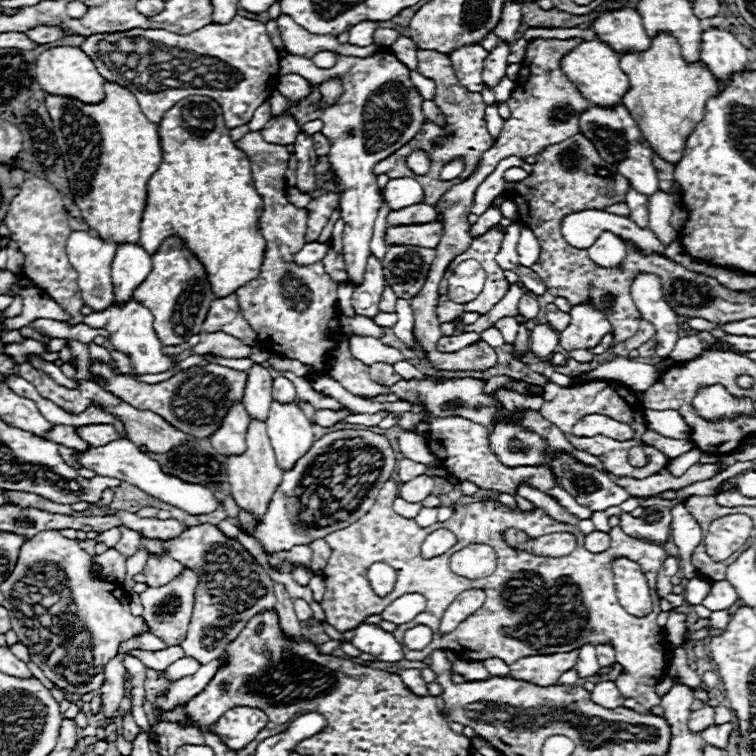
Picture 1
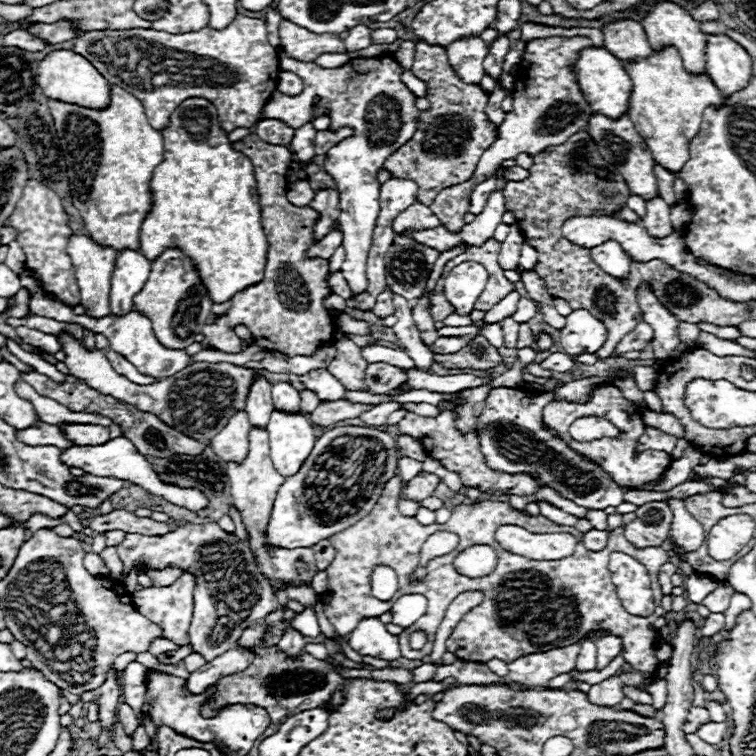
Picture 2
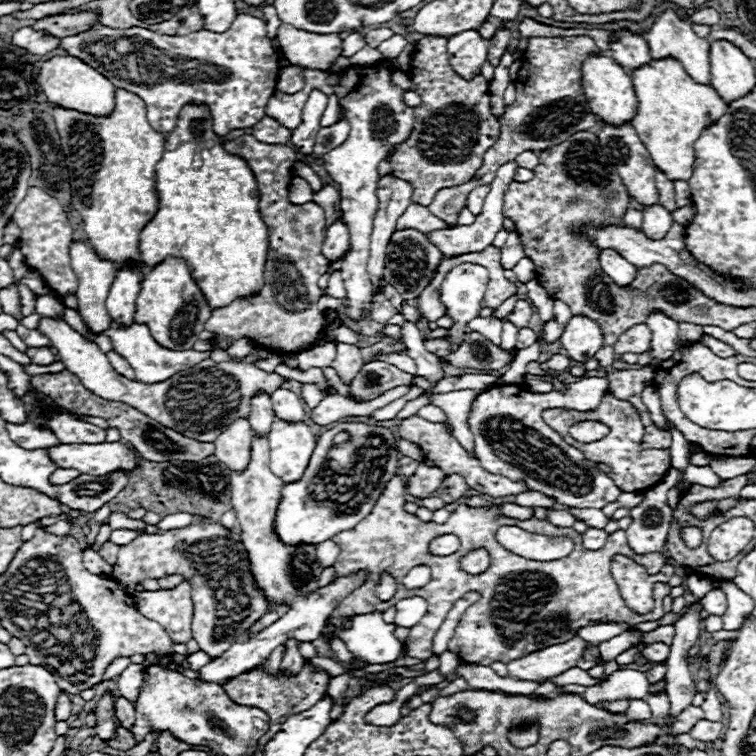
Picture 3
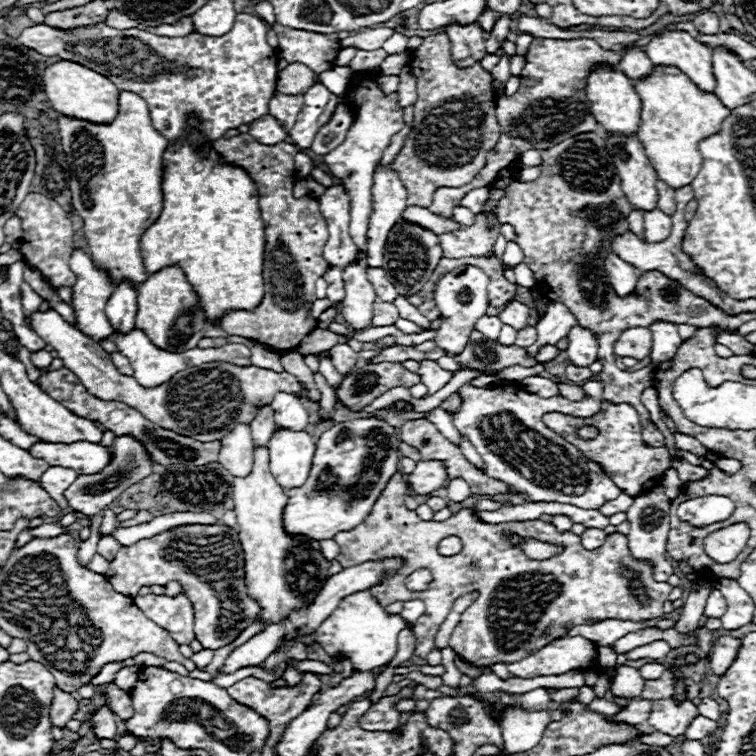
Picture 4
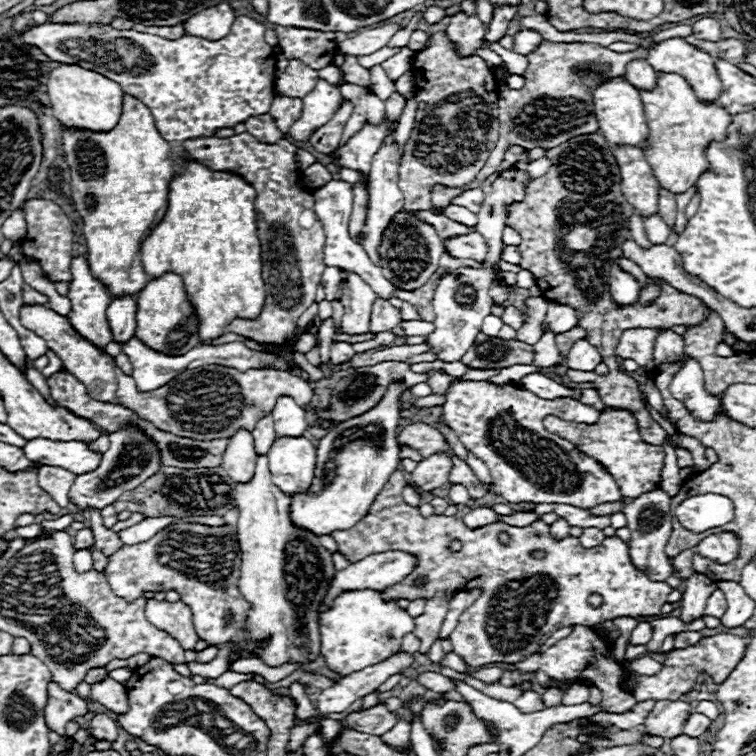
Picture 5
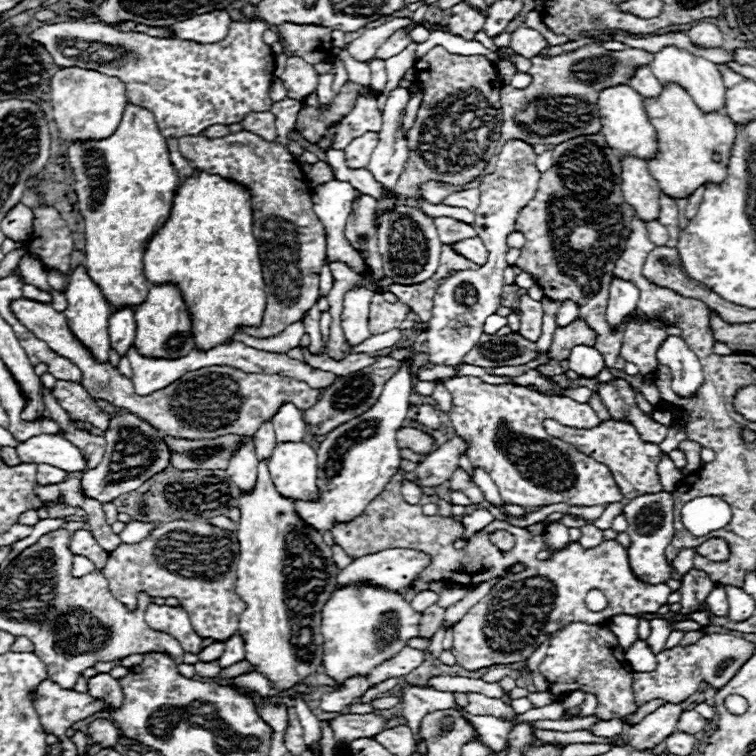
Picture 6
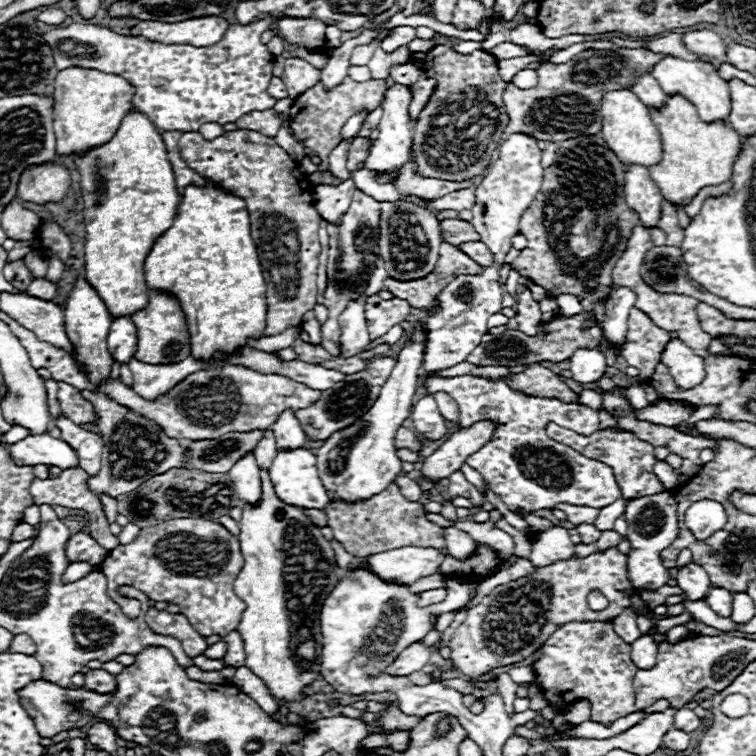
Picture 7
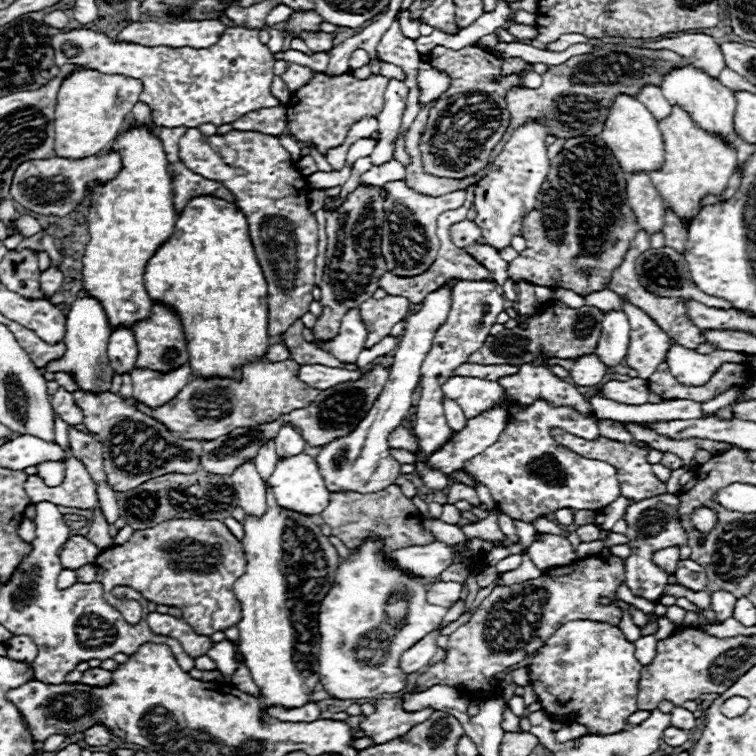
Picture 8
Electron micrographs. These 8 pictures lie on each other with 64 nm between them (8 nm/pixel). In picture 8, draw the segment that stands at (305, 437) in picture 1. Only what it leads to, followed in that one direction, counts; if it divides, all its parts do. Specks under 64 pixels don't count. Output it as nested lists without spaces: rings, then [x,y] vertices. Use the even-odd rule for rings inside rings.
[[[298,454],[298,456],[292,456],[292,458],[286,458],[286,460],[280,460],[276,464],[276,470],[272,474],[272,478],[268,480],[274,496],[276,496],[276,502],[278,506],[284,506],[288,510],[296,510],[300,514],[308,514],[308,516],[314,516],[314,514],[322,514],[324,508],[328,506],[328,496],[330,492],[326,490],[326,484],[324,484],[324,478],[318,470],[318,464],[312,456],[306,456],[306,454]]]

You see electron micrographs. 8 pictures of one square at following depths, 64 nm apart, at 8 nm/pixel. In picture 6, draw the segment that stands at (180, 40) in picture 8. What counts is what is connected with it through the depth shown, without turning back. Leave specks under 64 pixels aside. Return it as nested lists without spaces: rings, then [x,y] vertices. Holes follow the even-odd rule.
[[[214,10],[184,22],[176,22],[176,26],[168,26],[168,30],[172,30],[174,38],[180,38],[180,40],[212,44],[226,38],[230,22],[232,20],[226,10]]]

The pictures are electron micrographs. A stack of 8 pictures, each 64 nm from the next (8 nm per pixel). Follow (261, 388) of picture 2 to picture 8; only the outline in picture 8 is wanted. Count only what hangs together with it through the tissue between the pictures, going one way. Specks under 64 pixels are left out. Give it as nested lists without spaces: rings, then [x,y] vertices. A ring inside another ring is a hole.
[[[270,440],[268,444],[264,444],[254,460],[254,466],[258,470],[258,474],[268,480],[272,476],[272,470],[276,468],[276,462],[278,462],[278,456],[276,456],[276,448],[274,448],[274,442]]]

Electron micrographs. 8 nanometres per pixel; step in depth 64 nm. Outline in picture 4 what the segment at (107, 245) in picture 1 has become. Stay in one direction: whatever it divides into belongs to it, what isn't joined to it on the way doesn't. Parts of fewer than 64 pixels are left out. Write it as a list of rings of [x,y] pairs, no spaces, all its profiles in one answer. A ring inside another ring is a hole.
[[[84,250],[72,252],[70,270],[76,274],[76,286],[72,286],[72,308],[74,308],[74,316],[76,316],[76,328],[80,328],[80,332],[88,334],[90,338],[96,338],[96,342],[110,338],[114,330],[106,318],[104,306],[106,306],[106,302],[114,290],[114,284],[110,282],[108,274],[104,270],[94,266],[94,262],[90,260],[90,256]]]

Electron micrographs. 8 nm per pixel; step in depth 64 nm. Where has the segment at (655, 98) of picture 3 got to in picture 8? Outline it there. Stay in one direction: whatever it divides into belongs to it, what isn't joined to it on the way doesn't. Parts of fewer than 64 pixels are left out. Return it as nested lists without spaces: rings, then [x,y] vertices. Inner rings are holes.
[[[674,106],[672,114],[666,120],[660,120],[660,130],[664,138],[664,166],[658,172],[652,172],[652,184],[664,198],[666,206],[686,222],[692,222],[692,218],[698,214],[700,200],[708,194],[722,194],[722,190],[728,186],[730,176],[736,170],[736,148],[722,144],[722,140],[714,134],[704,132],[702,128],[696,128],[690,116]]]

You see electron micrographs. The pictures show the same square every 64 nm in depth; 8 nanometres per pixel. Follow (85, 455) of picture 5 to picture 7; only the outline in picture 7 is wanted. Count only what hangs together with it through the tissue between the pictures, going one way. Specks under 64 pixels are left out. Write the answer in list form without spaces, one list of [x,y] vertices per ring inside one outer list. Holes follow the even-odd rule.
[[[48,434],[44,436],[26,436],[8,446],[8,456],[16,466],[36,466],[36,464],[50,464],[62,470],[78,466],[78,458],[74,450],[58,438]]]

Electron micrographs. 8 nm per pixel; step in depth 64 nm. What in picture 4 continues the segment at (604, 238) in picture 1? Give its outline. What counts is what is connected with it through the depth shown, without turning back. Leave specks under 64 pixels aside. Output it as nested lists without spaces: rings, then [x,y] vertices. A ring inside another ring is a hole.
[[[610,254],[606,258],[606,272],[608,278],[612,282],[612,288],[616,290],[618,296],[626,298],[636,290],[638,284],[638,270],[634,266],[630,266],[628,262],[624,262],[622,258],[618,258],[616,254]]]

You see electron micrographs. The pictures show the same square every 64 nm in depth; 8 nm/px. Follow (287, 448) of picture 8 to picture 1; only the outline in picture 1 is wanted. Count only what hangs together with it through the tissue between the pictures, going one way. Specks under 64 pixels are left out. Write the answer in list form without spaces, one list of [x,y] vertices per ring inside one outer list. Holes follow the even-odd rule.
[[[280,376],[280,378],[274,378],[272,396],[278,402],[292,402],[292,400],[296,400],[296,390],[294,390],[294,386],[292,386],[290,380],[286,380],[286,378]]]

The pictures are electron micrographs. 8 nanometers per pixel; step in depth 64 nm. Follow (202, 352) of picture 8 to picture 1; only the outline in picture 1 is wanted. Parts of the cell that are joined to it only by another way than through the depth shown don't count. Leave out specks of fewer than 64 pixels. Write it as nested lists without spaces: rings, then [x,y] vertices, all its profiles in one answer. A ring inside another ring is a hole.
[[[208,96],[180,100],[158,126],[162,164],[148,180],[148,202],[140,224],[140,244],[156,254],[168,236],[178,236],[208,270],[216,298],[236,292],[260,276],[266,240],[260,232],[262,198],[254,188],[248,156],[234,146],[220,106]]]

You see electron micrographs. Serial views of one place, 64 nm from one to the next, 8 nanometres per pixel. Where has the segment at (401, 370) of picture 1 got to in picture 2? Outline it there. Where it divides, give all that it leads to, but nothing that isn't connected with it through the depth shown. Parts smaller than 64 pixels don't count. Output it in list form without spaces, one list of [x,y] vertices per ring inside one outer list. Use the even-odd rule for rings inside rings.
[[[408,370],[408,386],[416,390],[428,390],[428,392],[458,392],[464,388],[478,388],[490,378],[480,378],[472,374],[458,374],[458,376],[436,376],[436,374],[424,374],[418,370]]]

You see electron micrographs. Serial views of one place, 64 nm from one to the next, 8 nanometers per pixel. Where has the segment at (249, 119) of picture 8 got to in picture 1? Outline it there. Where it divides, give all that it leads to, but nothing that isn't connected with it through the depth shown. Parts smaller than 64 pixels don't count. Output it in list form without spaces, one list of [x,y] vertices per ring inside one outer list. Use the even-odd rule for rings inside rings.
[[[284,114],[273,117],[266,123],[264,128],[260,130],[262,138],[266,142],[272,142],[272,144],[282,144],[282,146],[288,146],[296,140],[298,132],[301,128],[298,128],[295,118],[290,114]]]

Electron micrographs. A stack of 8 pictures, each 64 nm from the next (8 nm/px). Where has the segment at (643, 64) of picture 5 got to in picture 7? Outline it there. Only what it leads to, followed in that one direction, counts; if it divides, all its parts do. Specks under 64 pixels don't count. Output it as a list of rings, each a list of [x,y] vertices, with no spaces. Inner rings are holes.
[[[644,74],[638,84],[632,88],[632,92],[648,106],[648,108],[660,108],[664,106],[666,102],[666,96],[662,92],[662,88],[658,86],[658,82],[650,76],[650,74]]]

